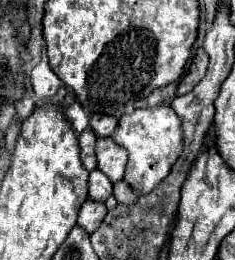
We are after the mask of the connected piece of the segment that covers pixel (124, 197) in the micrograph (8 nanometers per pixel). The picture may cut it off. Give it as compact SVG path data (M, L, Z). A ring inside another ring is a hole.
M120 179L120 183L114 185L114 197L118 199L118 203L136 205L136 201L138 201L140 195L134 195L134 191L130 191L130 187L126 187L126 181Z

